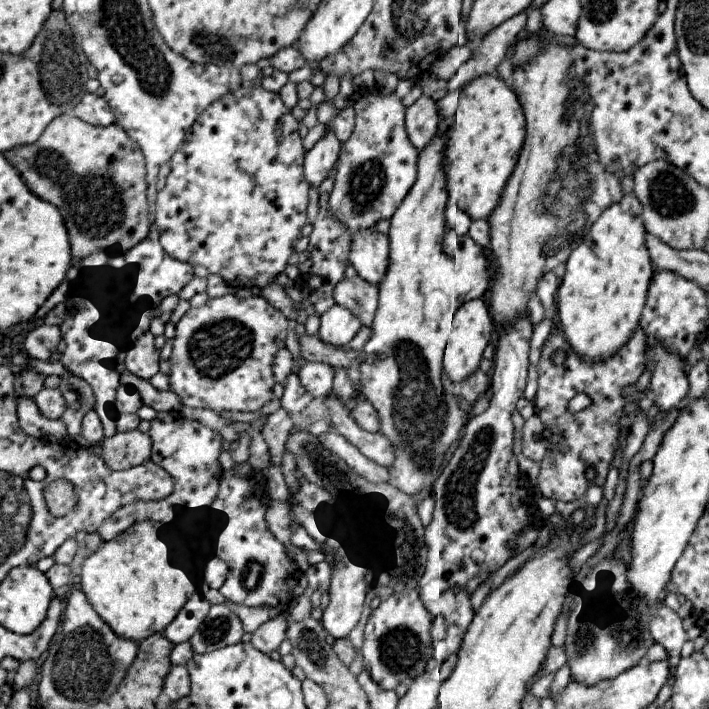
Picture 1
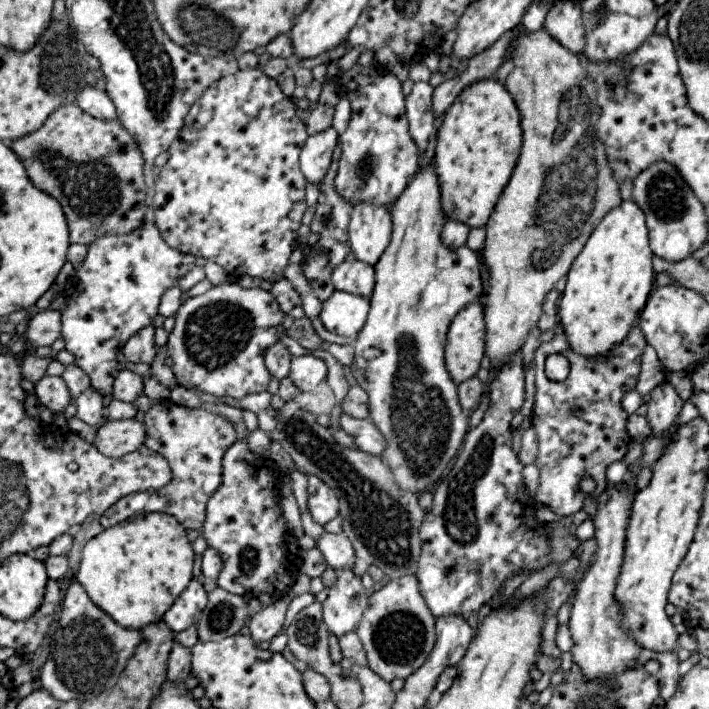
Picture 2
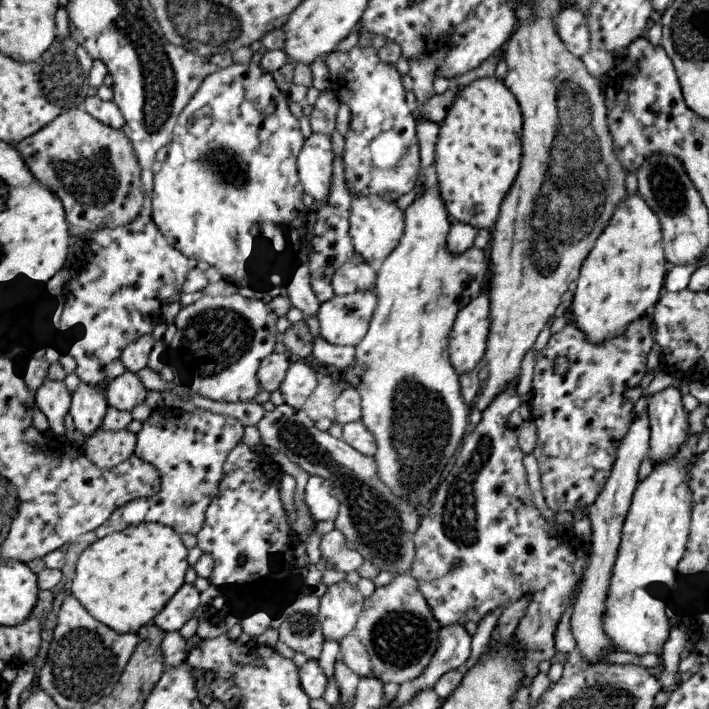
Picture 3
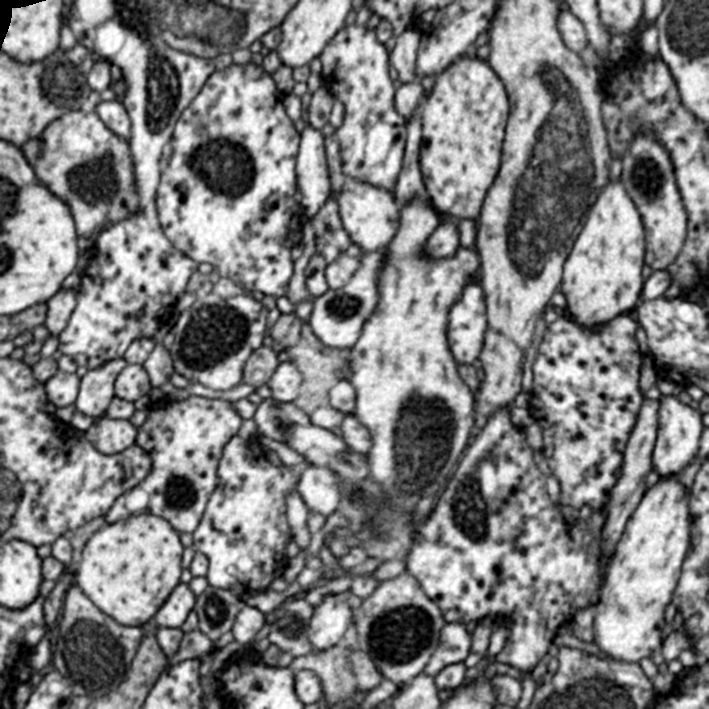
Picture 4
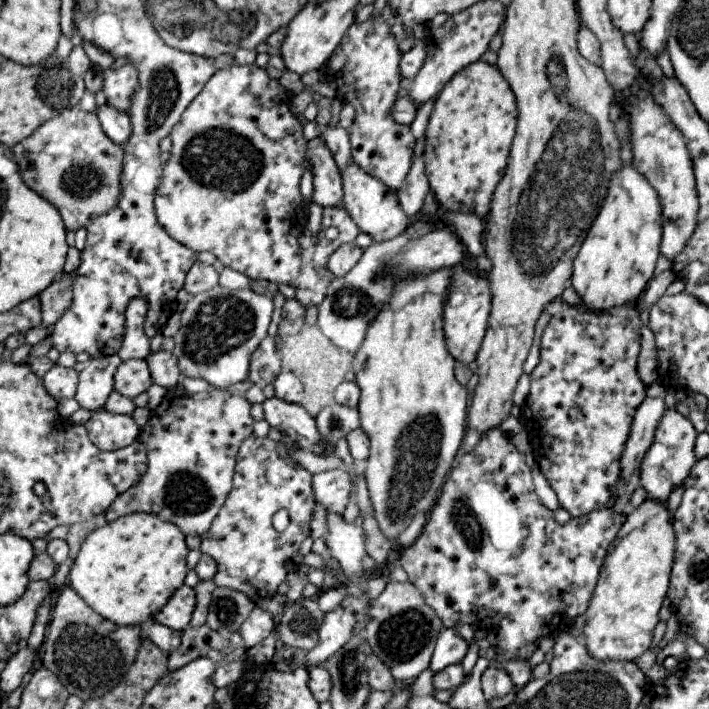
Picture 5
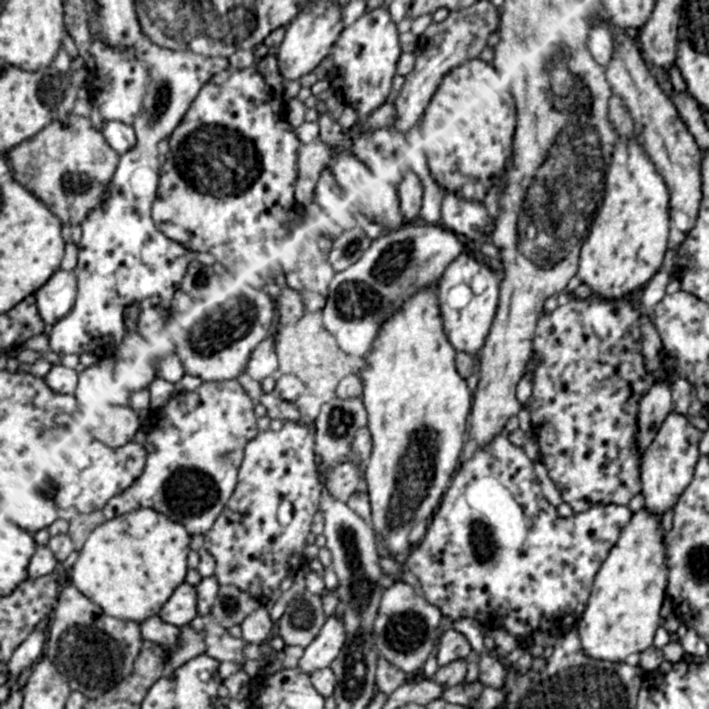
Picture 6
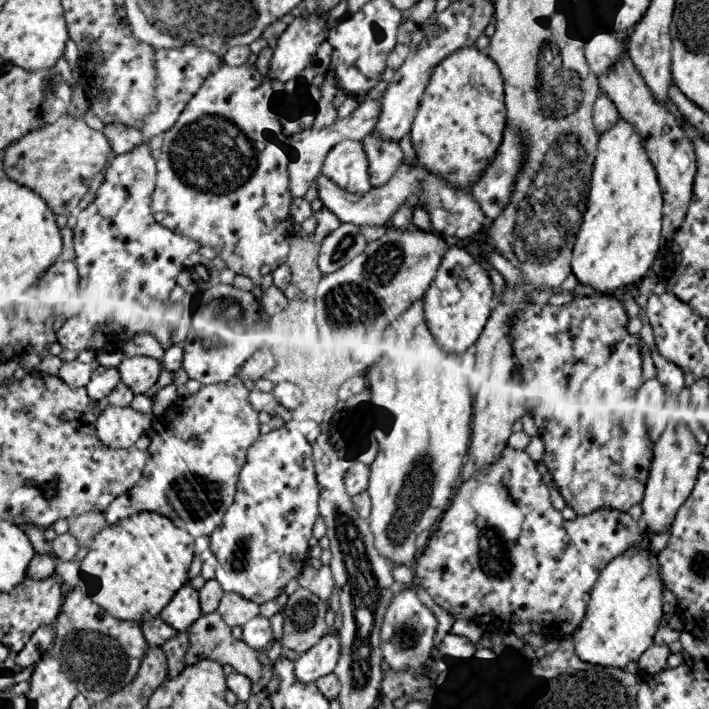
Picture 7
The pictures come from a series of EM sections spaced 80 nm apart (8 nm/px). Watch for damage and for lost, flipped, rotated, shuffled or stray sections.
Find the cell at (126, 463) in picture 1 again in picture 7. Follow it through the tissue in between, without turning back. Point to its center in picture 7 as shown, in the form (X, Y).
(118, 426)

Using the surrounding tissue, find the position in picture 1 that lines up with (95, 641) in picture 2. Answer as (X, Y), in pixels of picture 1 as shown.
(95, 652)

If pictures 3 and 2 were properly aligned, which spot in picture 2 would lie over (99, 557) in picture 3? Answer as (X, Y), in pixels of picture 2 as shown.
(103, 547)

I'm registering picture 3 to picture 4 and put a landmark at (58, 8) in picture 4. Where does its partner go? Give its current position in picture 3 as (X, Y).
(56, 12)

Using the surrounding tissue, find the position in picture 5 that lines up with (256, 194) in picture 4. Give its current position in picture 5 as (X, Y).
(260, 187)

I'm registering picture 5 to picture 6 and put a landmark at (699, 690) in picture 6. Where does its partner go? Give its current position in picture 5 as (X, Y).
(696, 693)

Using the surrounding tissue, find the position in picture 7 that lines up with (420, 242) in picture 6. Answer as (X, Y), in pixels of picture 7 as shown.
(411, 244)

